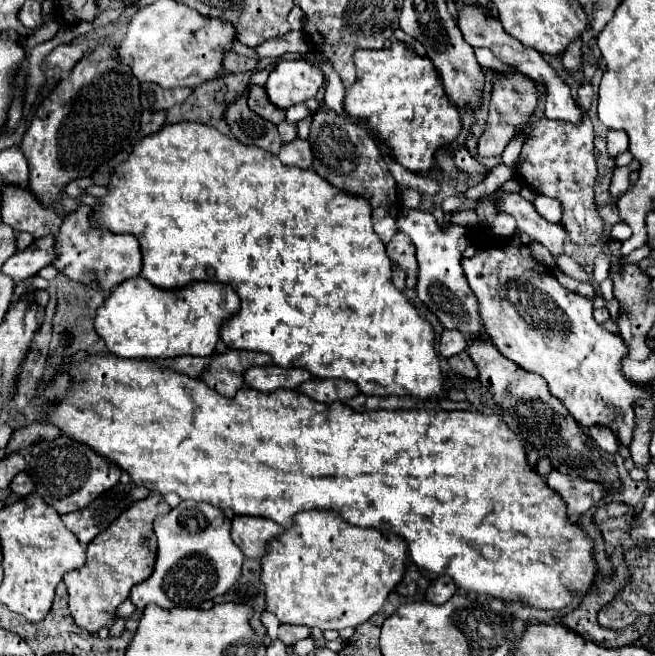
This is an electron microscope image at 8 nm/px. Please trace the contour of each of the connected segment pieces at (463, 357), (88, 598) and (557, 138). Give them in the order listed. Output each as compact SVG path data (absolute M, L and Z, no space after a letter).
M461 351L461 353L453 355L453 357L449 359L449 365L451 365L451 369L455 369L457 373L461 373L461 375L467 377L467 379L475 379L475 377L477 377L477 367L475 367L475 363L471 361L471 357L469 357L467 351Z
M151 493L127 507L121 517L117 517L107 527L107 531L89 543L85 565L81 569L69 571L63 577L63 583L69 591L69 611L79 627L97 633L101 627L111 627L115 623L115 611L127 599L131 587L147 579L153 571L157 557L153 519L169 511L171 507L165 503L165 499L157 493Z
M577 97L577 105L583 111L583 123L571 125L563 121L549 121L539 119L533 125L533 131L525 139L519 163L517 163L517 175L523 177L525 185L531 185L537 189L537 193L559 199L563 205L563 225L569 233L569 239L579 245L595 245L605 243L607 237L601 235L603 221L595 207L593 197L593 183L595 183L598 168L593 155L593 125L589 125L589 117L585 111L591 105L589 97Z

